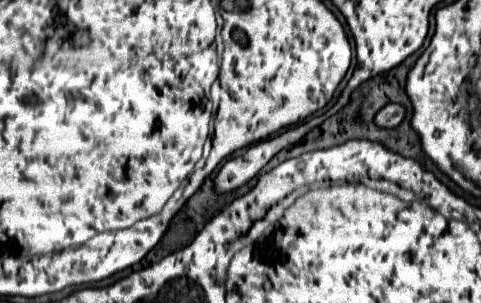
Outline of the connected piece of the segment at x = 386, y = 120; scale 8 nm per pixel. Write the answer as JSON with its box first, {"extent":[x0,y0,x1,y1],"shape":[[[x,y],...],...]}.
{"extent":[374,104,406,128],"shape":[[[386,104],[374,118],[374,124],[378,128],[396,128],[402,118],[404,118],[406,110],[400,106],[400,104]]]}

